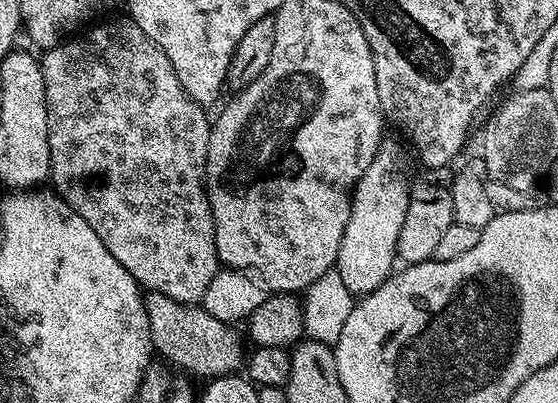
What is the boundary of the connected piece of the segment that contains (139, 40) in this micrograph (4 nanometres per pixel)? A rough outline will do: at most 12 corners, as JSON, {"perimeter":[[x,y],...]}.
{"perimeter":[[122,16],[41,55],[53,189],[146,290],[220,269],[207,111]]}

